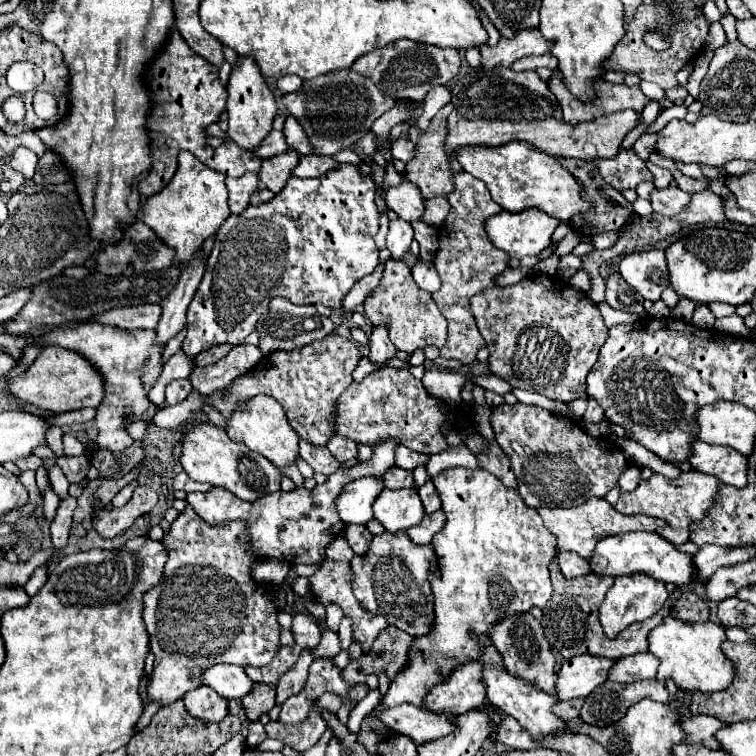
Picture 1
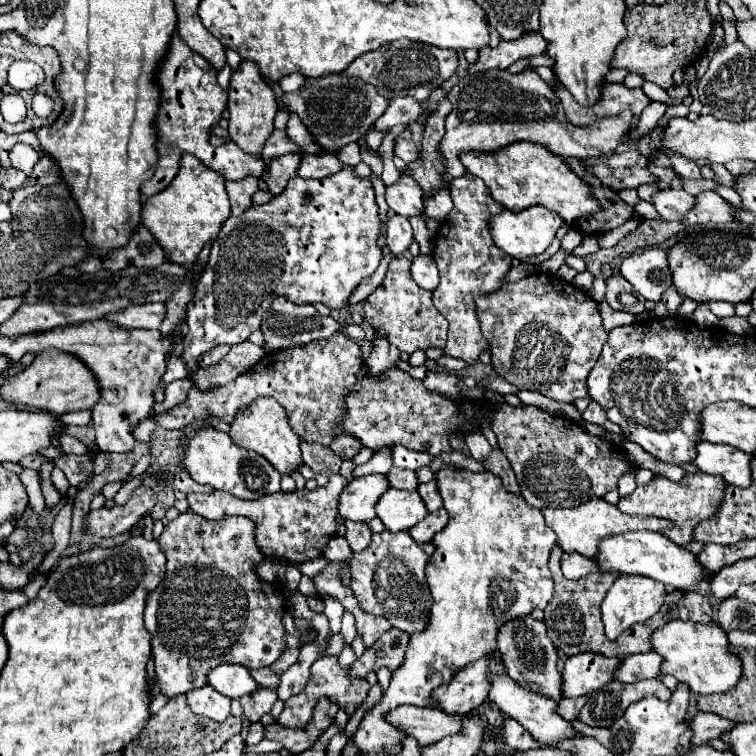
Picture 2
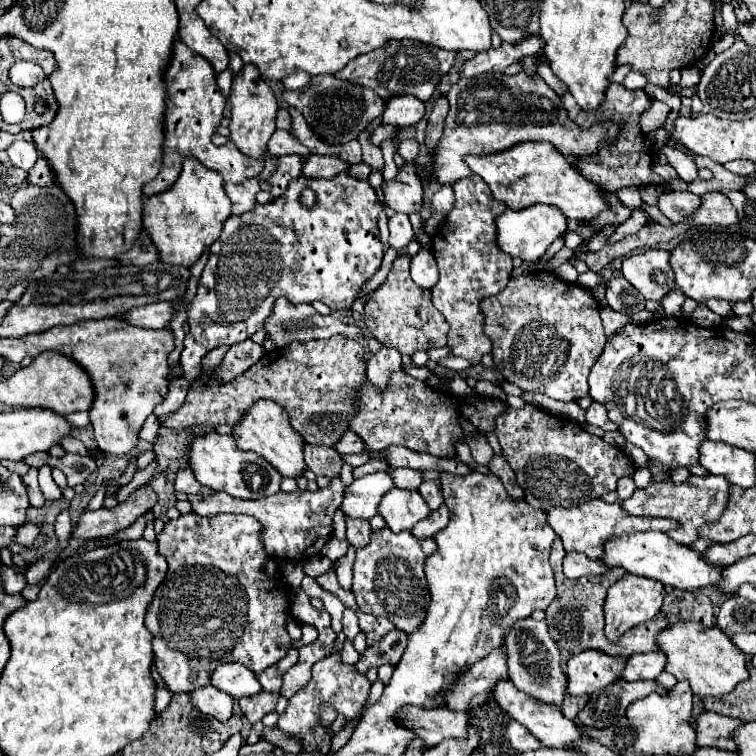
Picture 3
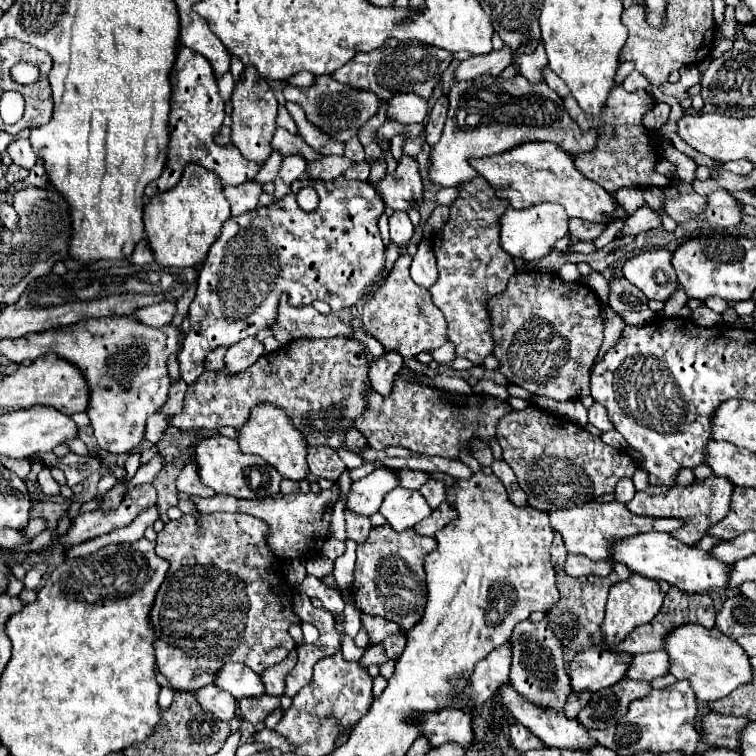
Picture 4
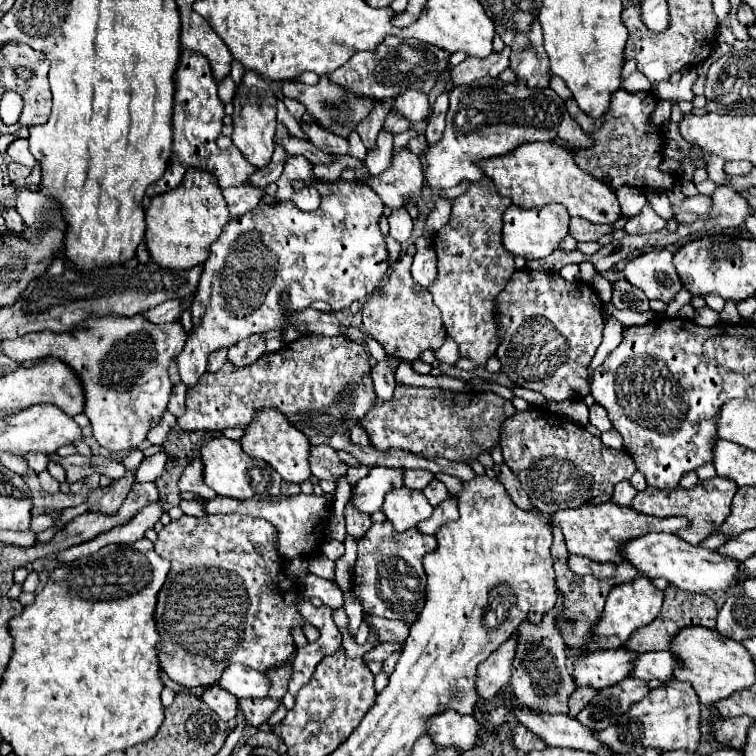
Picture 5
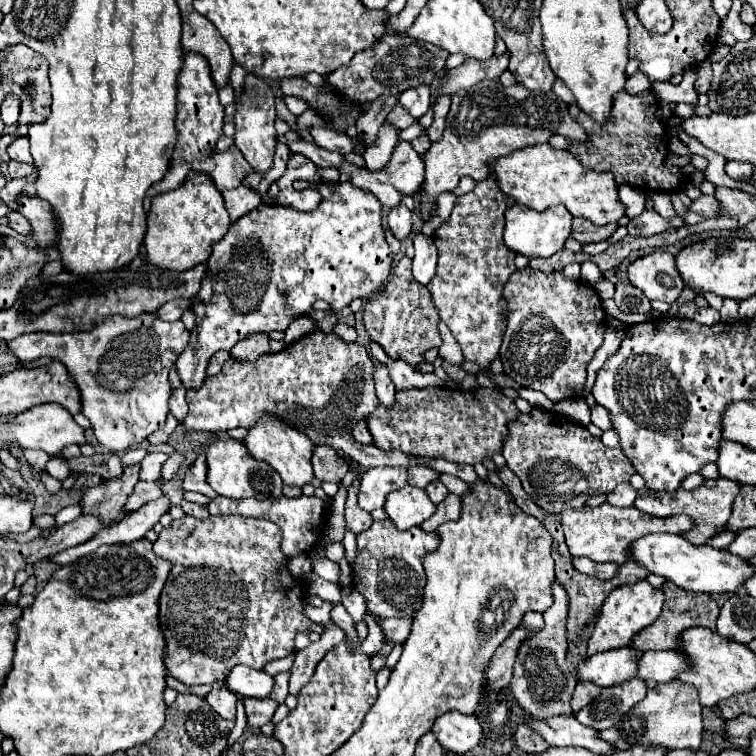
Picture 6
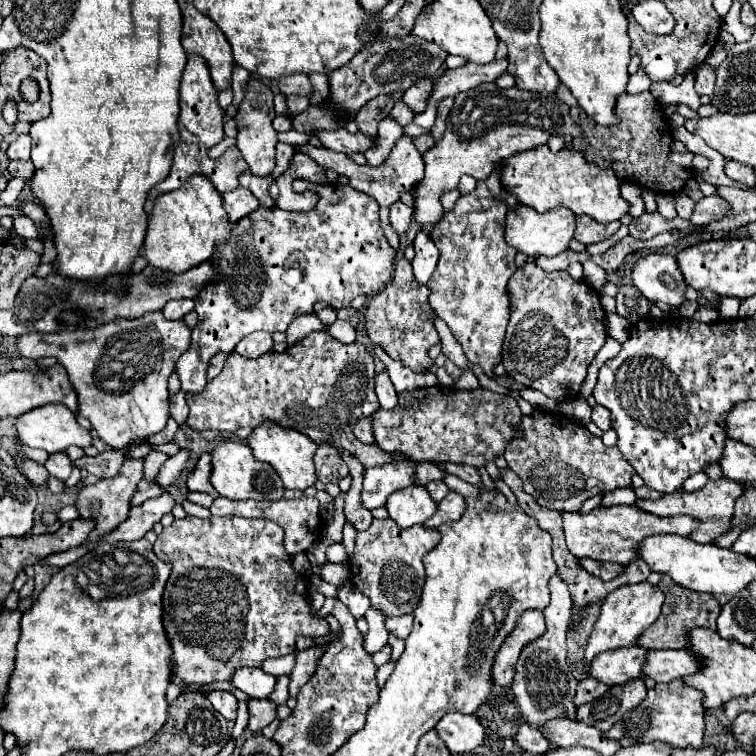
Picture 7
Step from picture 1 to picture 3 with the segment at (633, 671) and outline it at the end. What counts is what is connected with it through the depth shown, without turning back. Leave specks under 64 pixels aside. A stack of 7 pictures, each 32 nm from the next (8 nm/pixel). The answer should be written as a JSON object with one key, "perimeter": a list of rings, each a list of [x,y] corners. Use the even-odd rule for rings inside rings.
{"perimeter":[[[648,652],[648,654],[632,654],[626,660],[624,674],[620,674],[620,680],[636,682],[636,680],[654,680],[664,670],[666,658],[662,652]]]}

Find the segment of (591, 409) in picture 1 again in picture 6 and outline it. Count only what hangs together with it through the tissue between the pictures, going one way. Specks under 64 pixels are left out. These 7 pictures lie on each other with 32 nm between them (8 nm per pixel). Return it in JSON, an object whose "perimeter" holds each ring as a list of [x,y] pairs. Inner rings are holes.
{"perimeter":[[[594,406],[592,408],[592,424],[598,426],[600,430],[610,430],[612,424],[610,424],[610,418],[608,418],[608,412],[604,410],[604,406]]]}

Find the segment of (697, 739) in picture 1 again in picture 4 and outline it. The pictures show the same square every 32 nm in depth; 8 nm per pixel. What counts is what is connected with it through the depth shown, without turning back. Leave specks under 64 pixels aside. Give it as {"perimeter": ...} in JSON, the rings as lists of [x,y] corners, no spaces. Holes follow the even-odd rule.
{"perimeter":[[[710,712],[700,720],[700,726],[702,726],[700,740],[708,746],[738,750],[740,730],[746,724],[748,724],[746,718],[728,718],[728,716]]]}

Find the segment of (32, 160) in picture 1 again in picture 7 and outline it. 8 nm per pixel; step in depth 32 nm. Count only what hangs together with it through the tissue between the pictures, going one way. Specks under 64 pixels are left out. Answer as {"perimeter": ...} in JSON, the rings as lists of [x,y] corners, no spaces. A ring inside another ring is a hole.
{"perimeter":[[[22,134],[8,146],[6,154],[10,160],[30,160],[30,146],[30,136]]]}

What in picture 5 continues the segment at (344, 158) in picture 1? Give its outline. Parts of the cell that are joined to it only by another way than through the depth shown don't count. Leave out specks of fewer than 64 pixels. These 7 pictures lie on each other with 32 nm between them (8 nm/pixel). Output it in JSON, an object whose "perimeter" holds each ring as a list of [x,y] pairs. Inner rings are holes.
{"perimeter":[[[356,131],[350,133],[348,155],[364,161],[367,150]]]}

